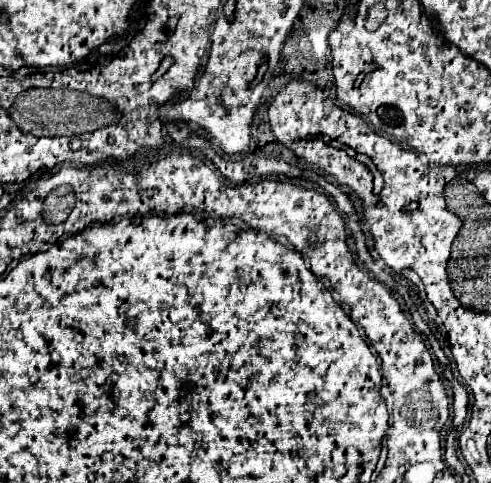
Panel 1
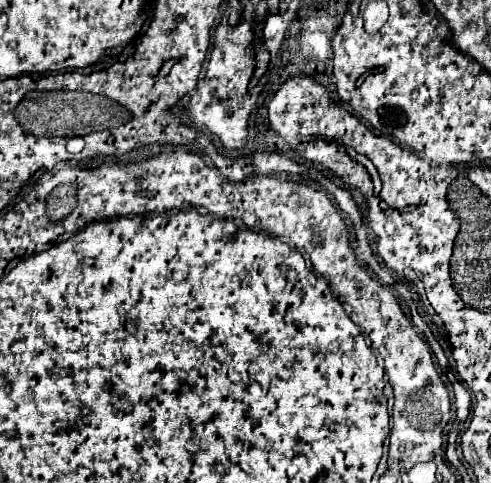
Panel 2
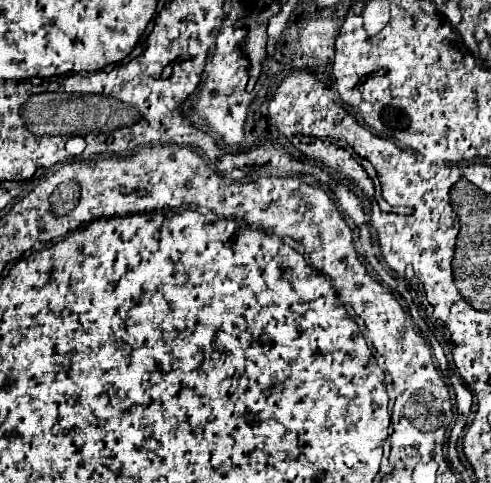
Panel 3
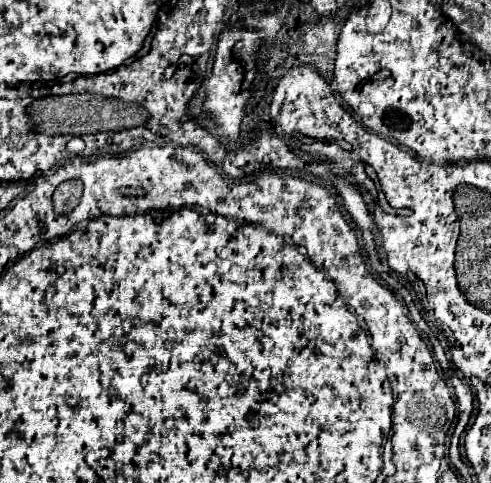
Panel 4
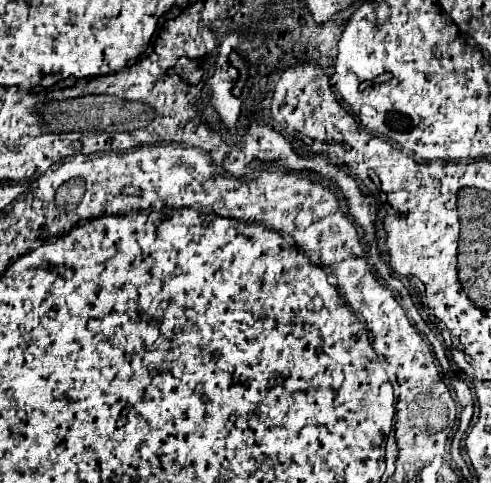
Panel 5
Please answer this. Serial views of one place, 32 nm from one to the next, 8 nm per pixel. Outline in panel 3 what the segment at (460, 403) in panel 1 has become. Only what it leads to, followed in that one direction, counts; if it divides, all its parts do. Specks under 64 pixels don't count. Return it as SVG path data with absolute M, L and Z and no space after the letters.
M452 380L452 386L454 386L454 394L456 394L458 412L462 416L468 416L470 408L472 408L472 394L470 394L470 390L460 380Z

